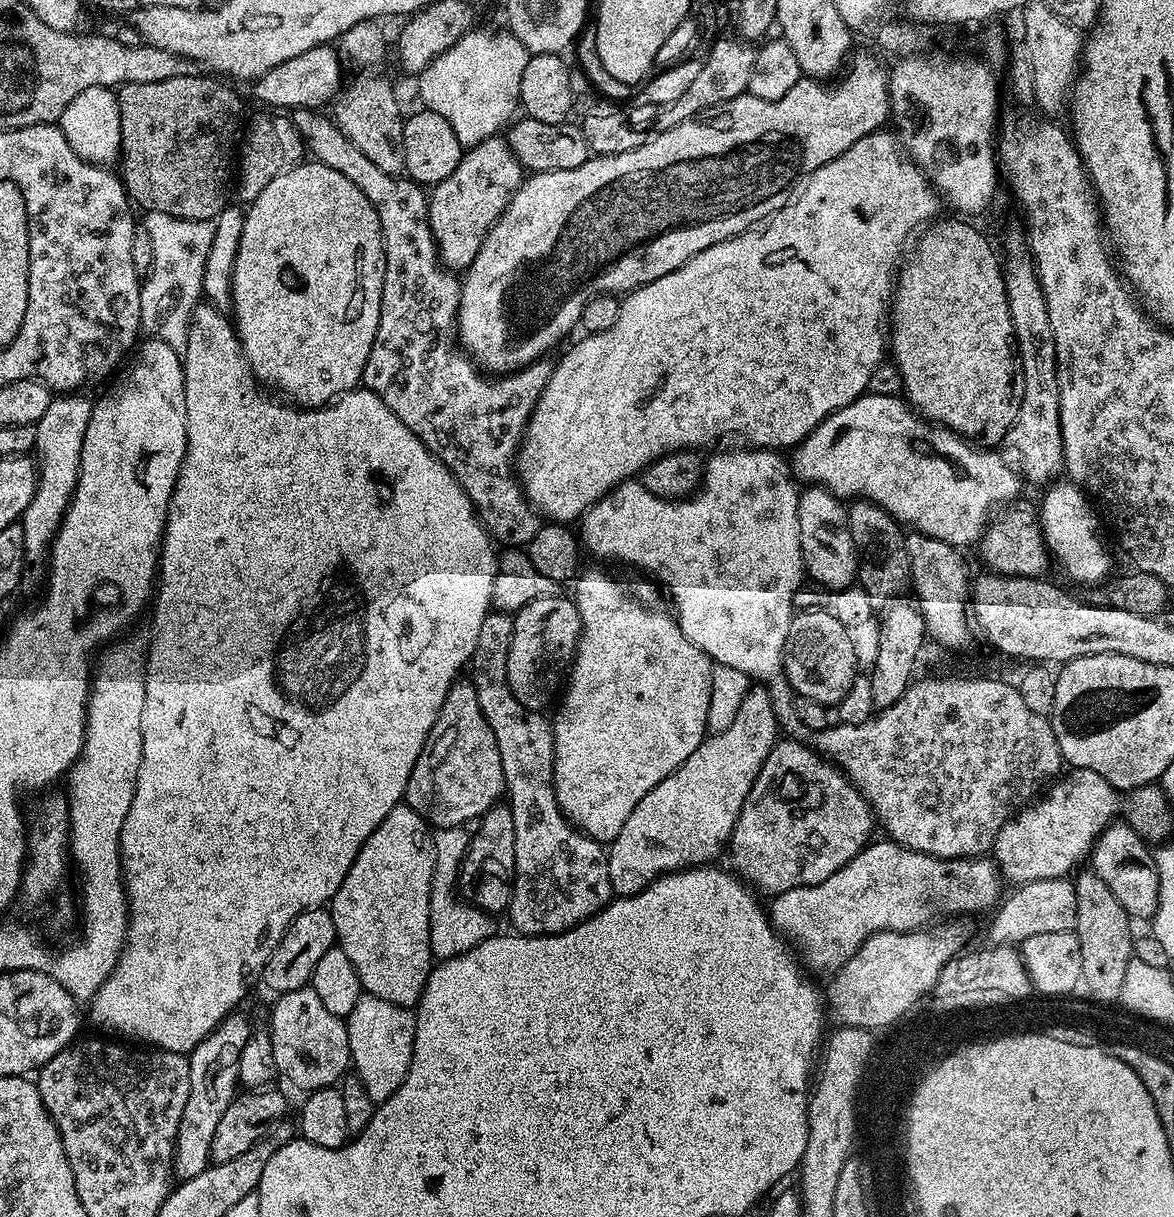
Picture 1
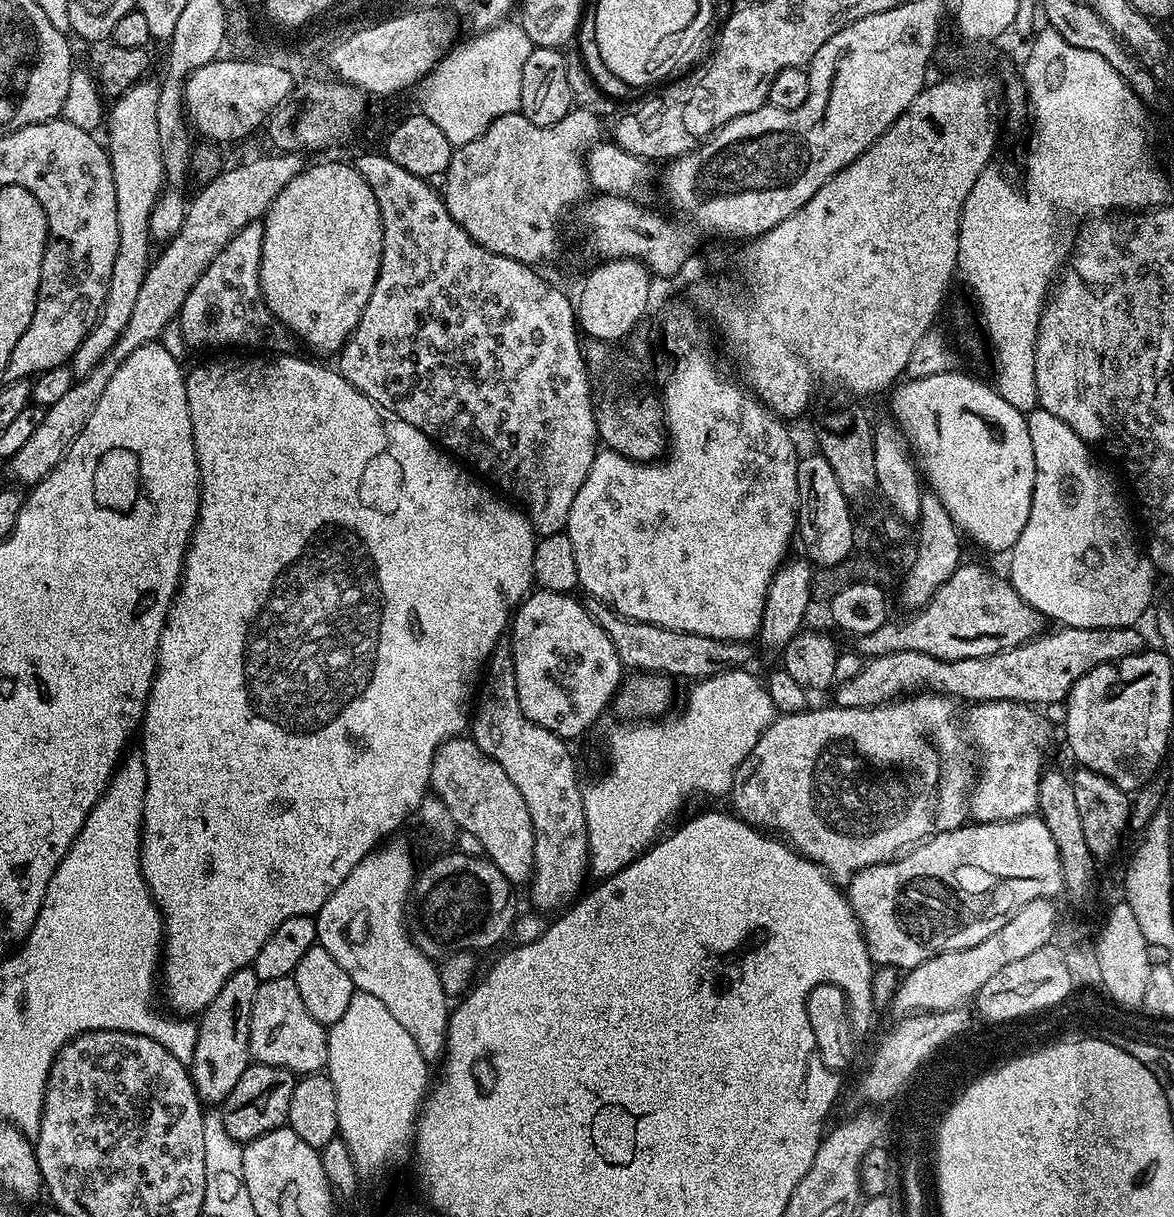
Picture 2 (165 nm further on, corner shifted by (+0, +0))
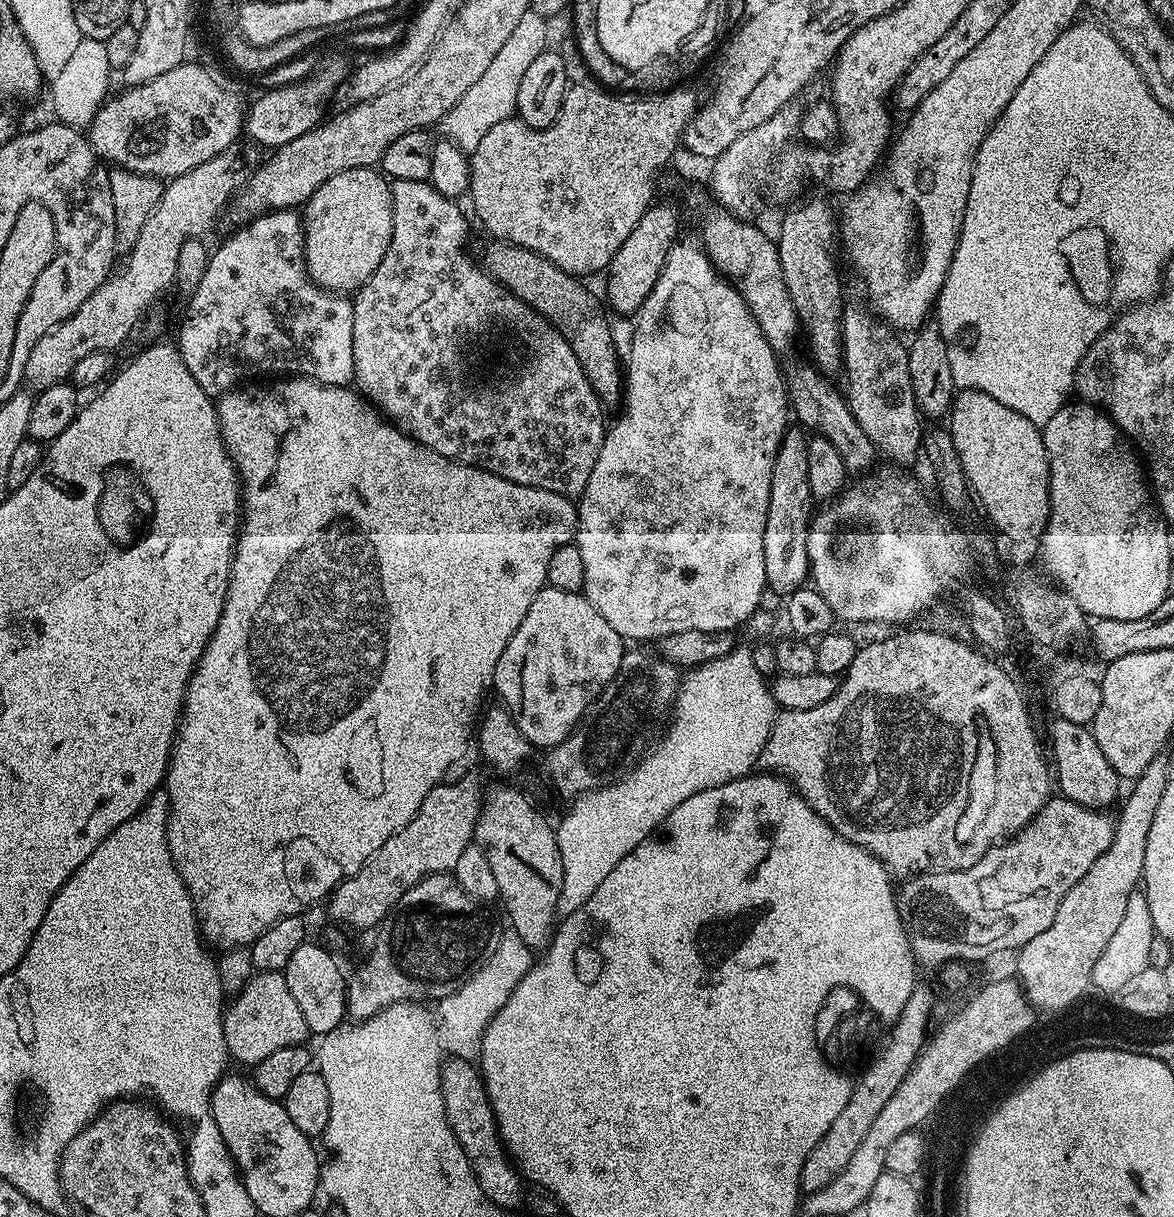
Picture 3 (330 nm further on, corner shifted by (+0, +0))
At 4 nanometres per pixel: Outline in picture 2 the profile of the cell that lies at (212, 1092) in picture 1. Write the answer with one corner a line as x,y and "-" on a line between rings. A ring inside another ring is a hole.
250,966
238,970
230,976
226,986
222,986
222,990
214,994
214,1002
210,1002
204,1011
199,1013
190,1071
192,1085
196,1087
196,1093
205,1105
223,1105
230,1090
238,1086
242,1074
248,1069
252,1056
250,1014
254,1010
254,998
261,983
258,974

